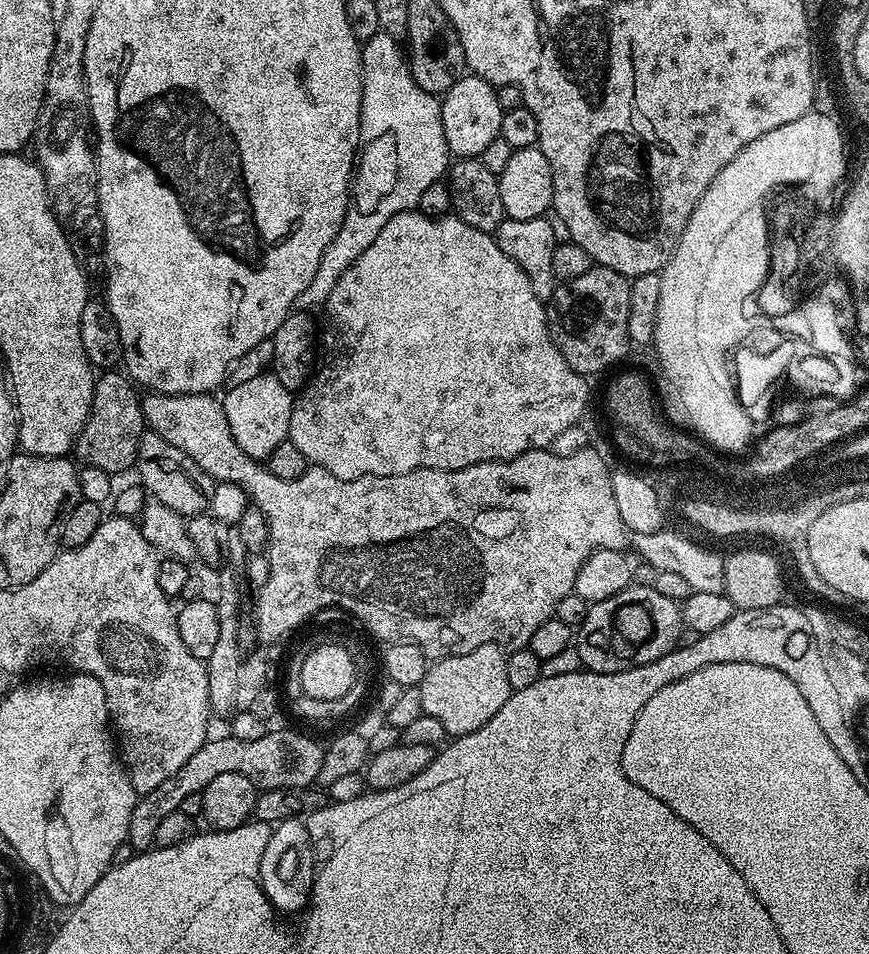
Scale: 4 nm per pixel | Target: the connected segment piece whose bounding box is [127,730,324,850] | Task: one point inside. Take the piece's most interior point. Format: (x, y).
(279, 759)

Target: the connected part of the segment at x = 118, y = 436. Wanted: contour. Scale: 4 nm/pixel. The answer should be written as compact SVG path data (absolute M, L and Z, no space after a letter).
M108 370L95 377L92 405L74 452L84 459L83 463L89 468L119 474L135 465L136 451L145 431L144 406L137 385L123 371Z

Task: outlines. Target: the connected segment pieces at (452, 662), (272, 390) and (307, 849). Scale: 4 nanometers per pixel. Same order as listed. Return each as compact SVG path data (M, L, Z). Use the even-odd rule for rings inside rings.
M495 644L478 646L470 654L448 656L435 661L419 686L424 715L438 718L446 726L448 736L465 736L490 722L512 697L510 682L506 679L506 655Z
M271 371L263 372L258 378L250 378L250 382L233 383L232 389L222 396L226 410L226 418L230 422L230 430L238 442L238 446L252 459L264 462L283 440L288 439L290 430L290 414L292 413L293 393Z
M301 817L283 820L272 828L270 841L262 852L262 861L259 863L259 887L279 913L299 913L311 900L316 862L312 860L312 842L308 831L309 827Z

